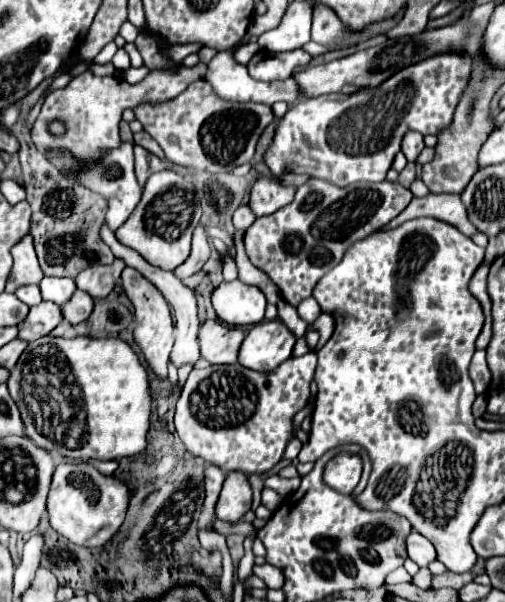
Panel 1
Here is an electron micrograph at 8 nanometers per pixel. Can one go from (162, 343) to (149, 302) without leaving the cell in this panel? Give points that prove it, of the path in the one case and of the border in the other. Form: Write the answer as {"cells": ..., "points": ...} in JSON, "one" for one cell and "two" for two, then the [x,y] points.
{"cells":"one","points":[[162,320]]}

